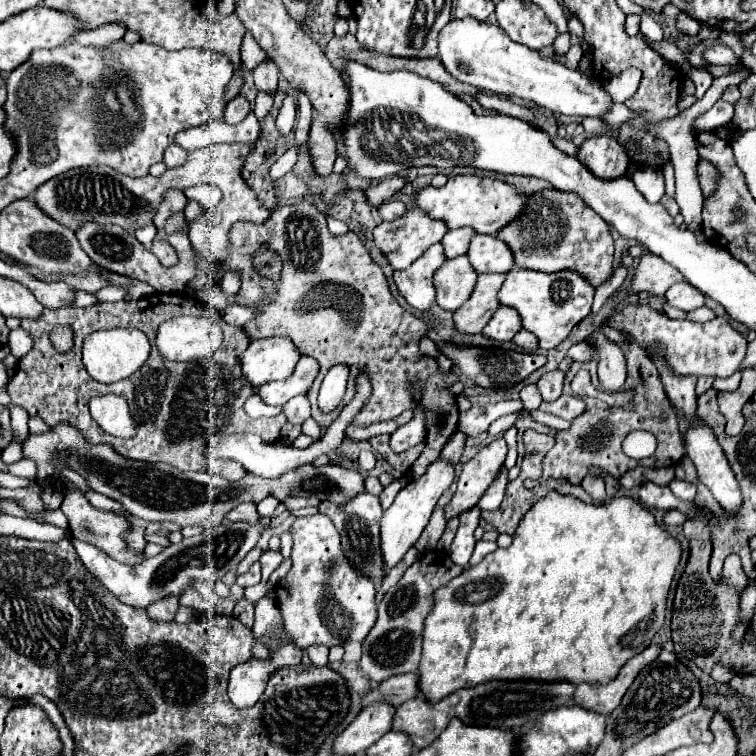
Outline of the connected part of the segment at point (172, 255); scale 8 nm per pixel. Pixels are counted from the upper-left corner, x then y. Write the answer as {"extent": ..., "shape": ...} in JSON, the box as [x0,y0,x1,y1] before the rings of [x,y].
{"extent":[152,242,178,268],"shape":[[[154,242],[152,244],[152,254],[160,260],[160,264],[164,268],[170,268],[170,266],[176,266],[178,264],[178,256],[176,256],[176,250],[168,244],[168,242]]]}

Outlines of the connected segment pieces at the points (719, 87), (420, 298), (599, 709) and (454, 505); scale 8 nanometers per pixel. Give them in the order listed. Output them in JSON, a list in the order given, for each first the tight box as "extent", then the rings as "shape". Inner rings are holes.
[{"extent":[652,70,750,232],"shape":[[[742,70],[742,72],[732,72],[732,74],[726,74],[726,76],[720,76],[720,78],[714,78],[712,86],[708,88],[708,92],[704,94],[702,100],[698,100],[694,106],[690,106],[688,110],[680,112],[676,118],[670,118],[670,120],[664,120],[664,122],[658,122],[654,124],[652,132],[662,136],[668,146],[670,146],[670,162],[674,164],[674,170],[676,170],[676,202],[680,206],[680,214],[684,216],[684,224],[688,230],[692,232],[698,232],[702,228],[702,204],[704,204],[704,198],[702,198],[702,192],[700,192],[700,184],[698,184],[698,178],[696,178],[696,162],[698,162],[698,152],[696,152],[696,136],[692,134],[692,124],[694,120],[704,114],[706,110],[710,110],[714,106],[714,102],[718,102],[722,98],[722,92],[728,88],[728,86],[740,86],[746,76],[750,74],[750,70]]]},{"extent":[394,244,446,310],"shape":[[[434,244],[410,268],[394,272],[394,282],[396,282],[398,292],[404,296],[404,300],[412,308],[428,310],[436,302],[436,290],[432,284],[432,276],[444,260],[446,258],[444,258],[442,244]]]},{"extent":[576,646,660,716],"shape":[[[648,646],[644,652],[640,652],[638,656],[630,658],[622,670],[618,672],[618,676],[608,682],[606,686],[590,686],[590,684],[578,684],[576,686],[576,704],[590,710],[590,712],[596,712],[596,714],[602,714],[602,716],[608,716],[622,700],[624,692],[630,688],[632,680],[638,676],[638,672],[650,664],[660,652],[660,646]]]},{"extent":[444,438,507,518],"shape":[[[503,438],[492,440],[472,460],[464,464],[458,478],[456,494],[444,508],[446,518],[454,518],[476,506],[476,502],[482,498],[482,494],[490,488],[490,484],[498,476],[507,452],[507,444]]]}]

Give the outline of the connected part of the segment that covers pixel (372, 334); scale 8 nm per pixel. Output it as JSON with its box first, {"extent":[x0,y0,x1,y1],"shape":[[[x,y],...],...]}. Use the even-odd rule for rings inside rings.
{"extent":[222,200,460,478],"shape":[[[300,200],[300,202],[296,202],[296,208],[278,206],[272,212],[272,216],[262,224],[252,224],[252,222],[242,220],[232,226],[230,254],[222,262],[222,270],[224,272],[228,272],[228,270],[240,272],[242,286],[238,292],[238,304],[256,308],[260,312],[256,318],[252,318],[250,322],[246,322],[242,326],[242,330],[250,338],[270,338],[270,336],[290,338],[302,356],[312,356],[320,364],[320,372],[318,372],[312,388],[306,394],[312,404],[312,418],[316,414],[324,416],[318,410],[316,396],[318,396],[318,388],[320,388],[326,372],[336,364],[350,366],[352,380],[356,380],[356,376],[360,372],[368,372],[368,378],[372,384],[372,396],[368,398],[368,404],[364,404],[364,408],[360,412],[360,420],[358,420],[358,416],[354,416],[354,422],[352,422],[354,426],[376,424],[382,420],[396,418],[404,410],[414,410],[416,402],[408,396],[408,382],[420,380],[424,384],[422,408],[424,408],[424,418],[426,418],[426,448],[412,466],[412,478],[420,478],[426,472],[426,468],[438,460],[442,448],[446,446],[450,436],[458,430],[458,406],[456,406],[456,396],[452,394],[450,388],[460,378],[454,372],[450,372],[446,376],[440,374],[436,360],[432,360],[430,356],[424,356],[420,352],[420,340],[426,336],[428,324],[422,322],[420,318],[412,316],[404,308],[400,308],[400,304],[392,298],[392,294],[388,290],[388,284],[386,284],[386,278],[384,278],[380,266],[372,262],[368,250],[364,248],[364,244],[360,242],[360,238],[354,232],[348,232],[346,236],[332,236],[326,228],[326,216],[316,208],[314,202]],[[266,246],[268,246],[268,250],[276,252],[282,260],[280,280],[276,280],[276,282],[260,276],[260,272],[256,272],[254,264],[252,264],[254,254],[264,250]],[[266,294],[274,294],[272,304],[260,304],[260,300]]]}

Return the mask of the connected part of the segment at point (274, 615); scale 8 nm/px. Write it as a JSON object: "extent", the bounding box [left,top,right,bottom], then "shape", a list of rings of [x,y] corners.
{"extent":[252,596,280,640],"shape":[[[264,596],[256,602],[256,624],[252,628],[254,636],[258,640],[262,640],[262,634],[270,632],[272,628],[278,628],[280,626],[280,612],[278,612],[278,606],[272,598]]]}

